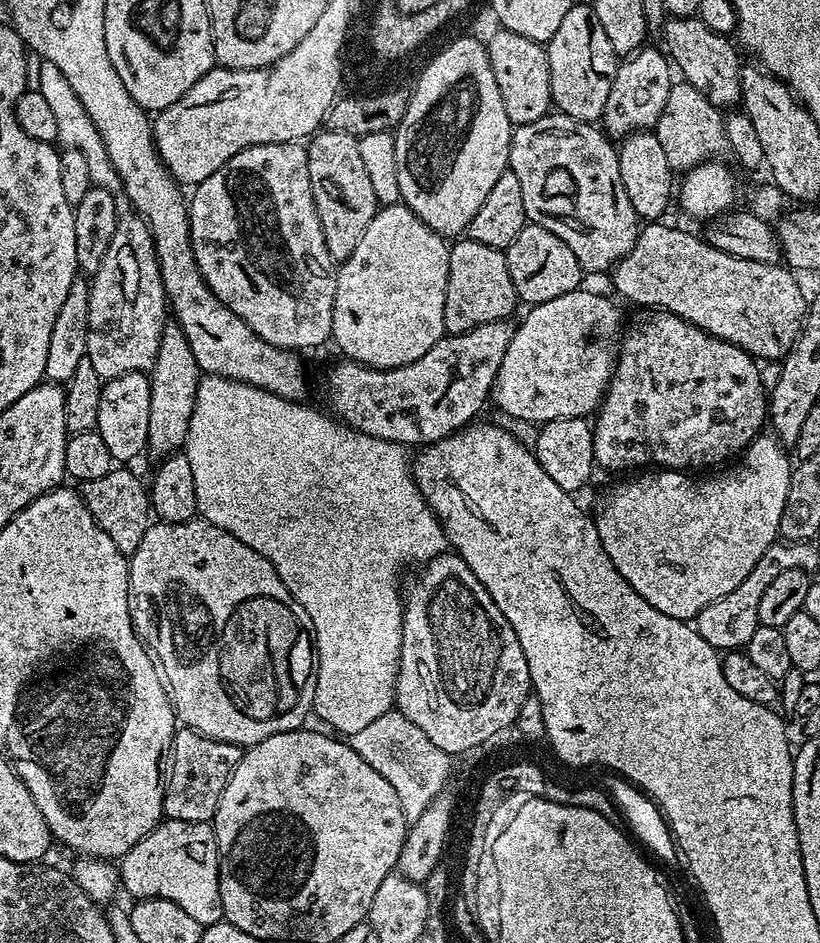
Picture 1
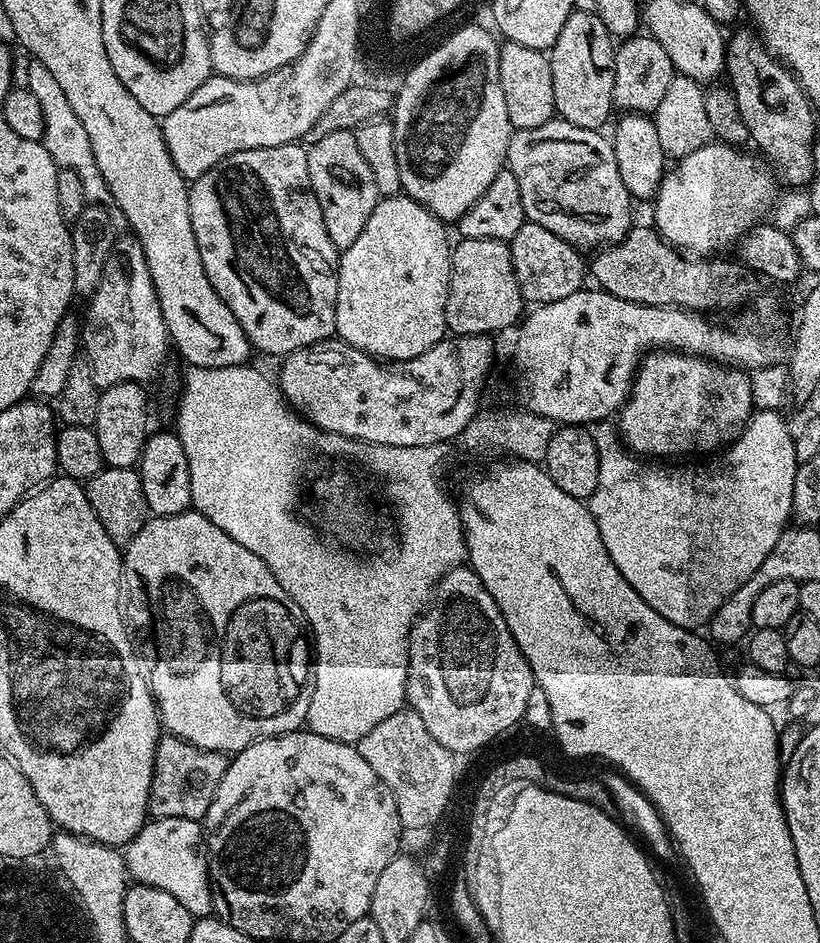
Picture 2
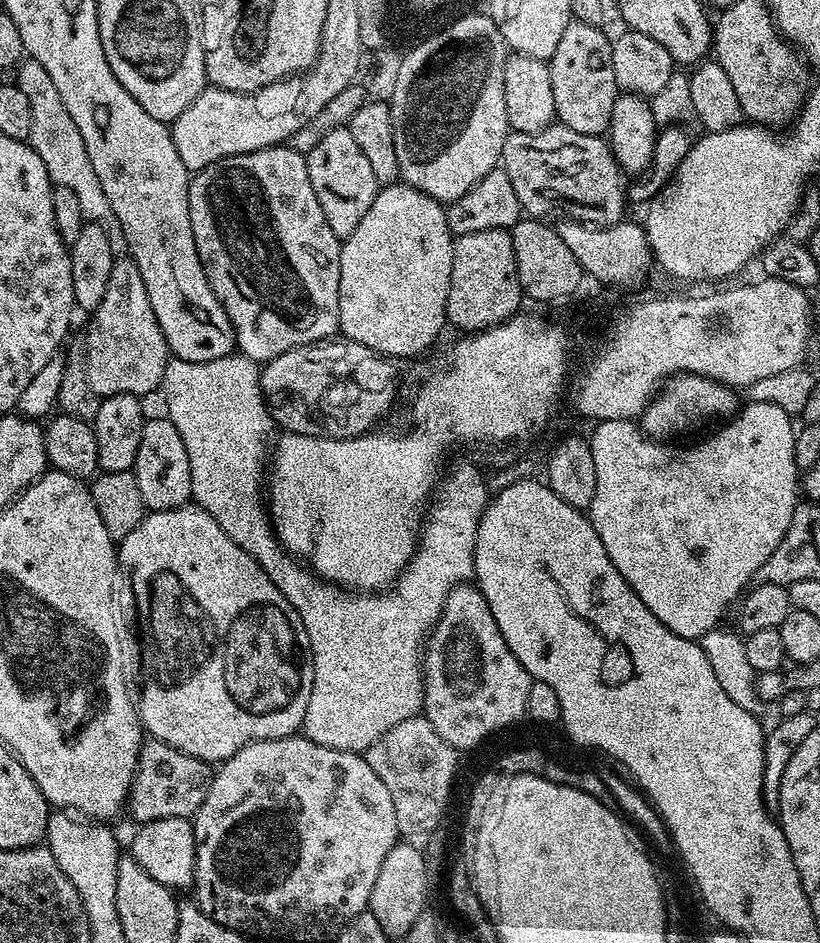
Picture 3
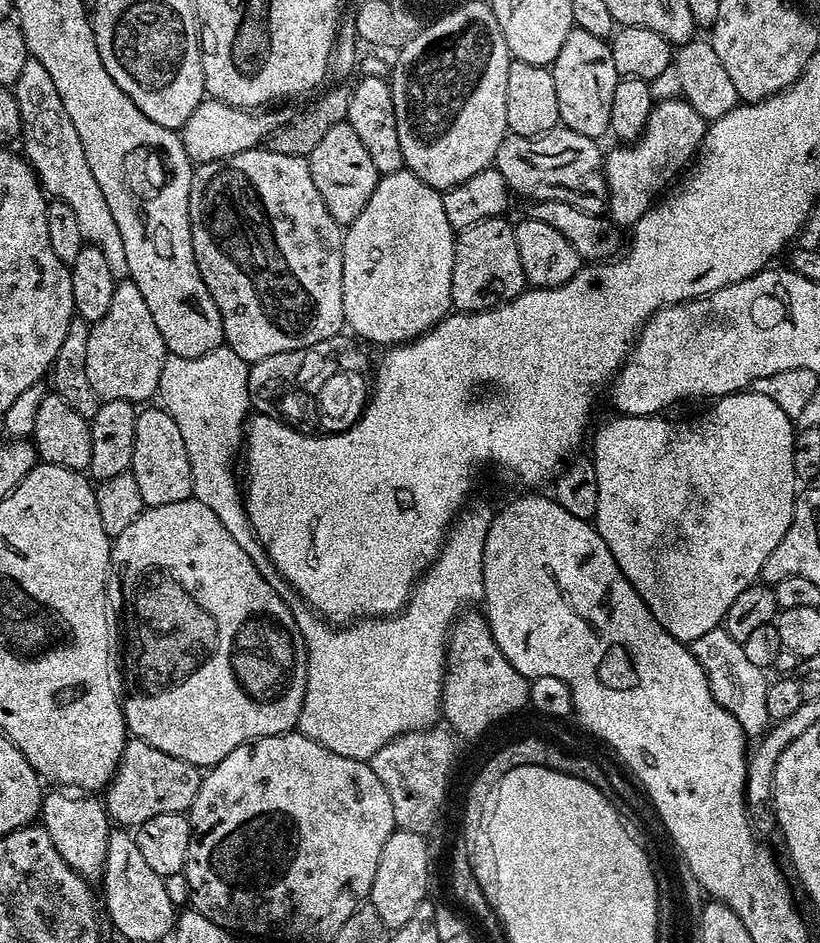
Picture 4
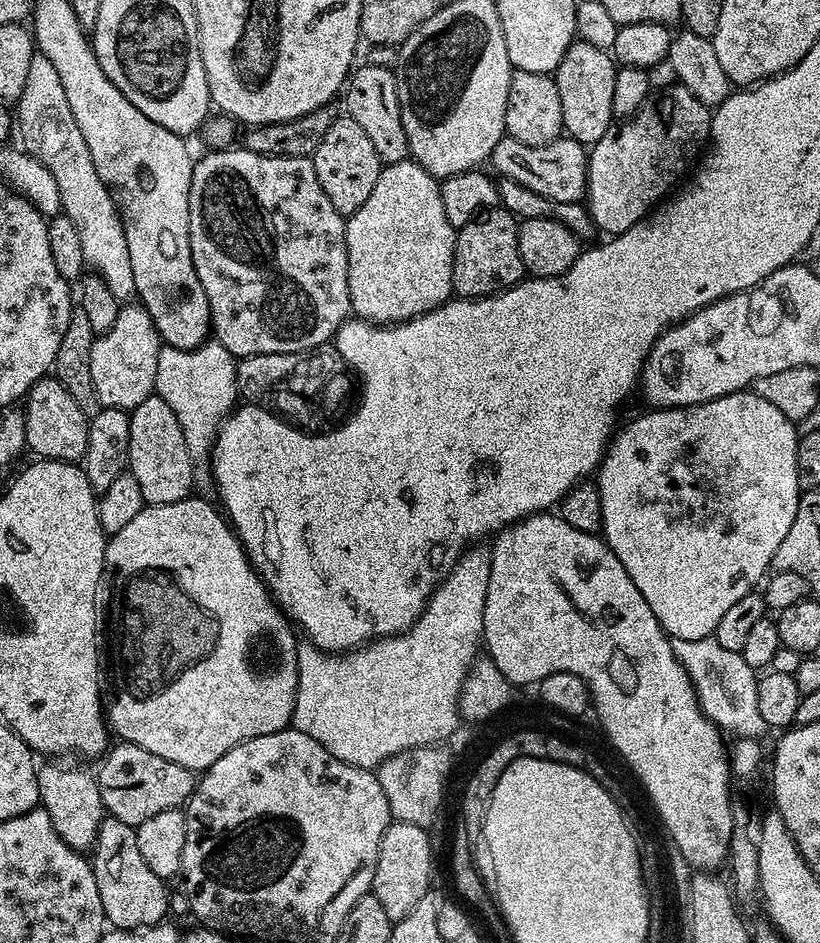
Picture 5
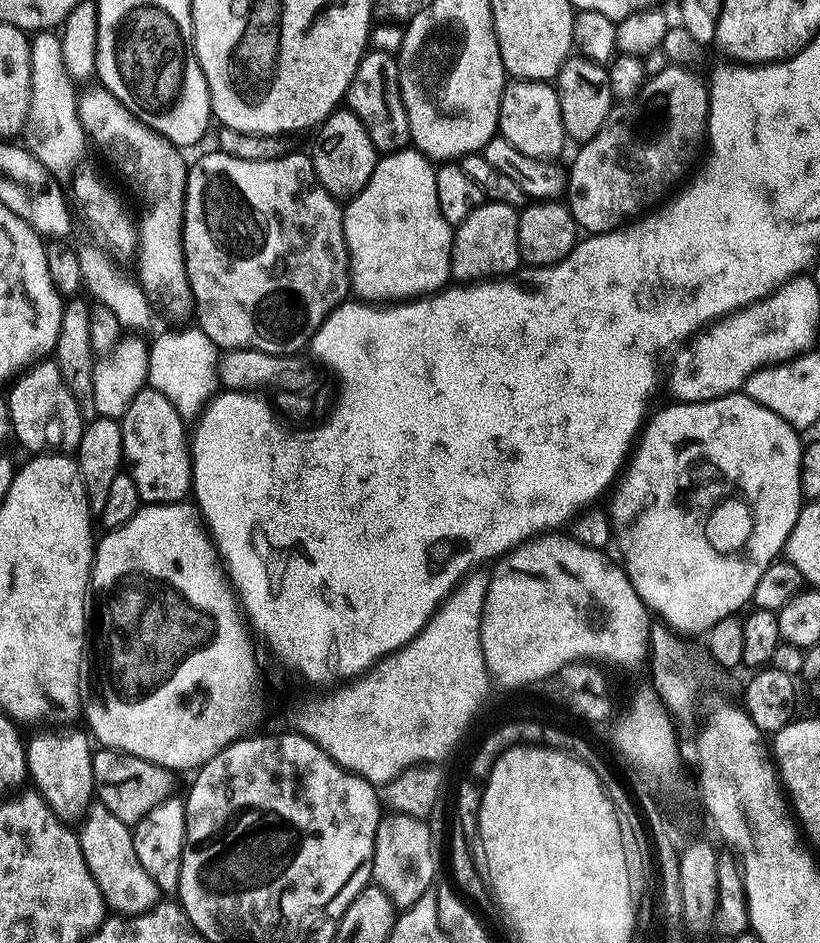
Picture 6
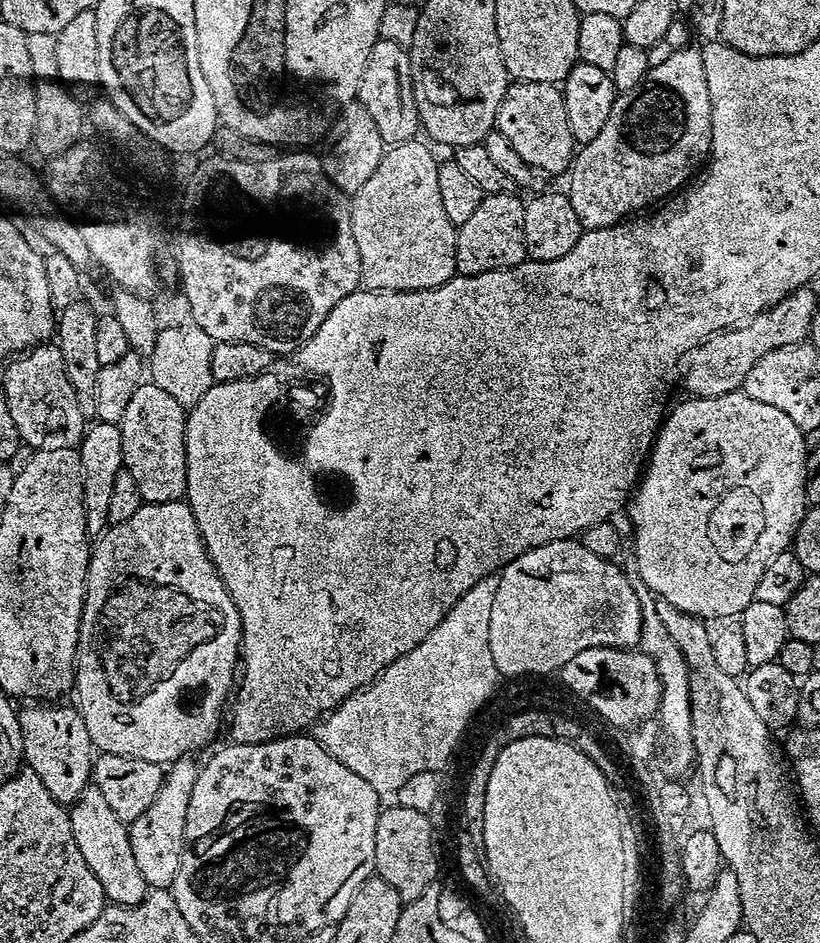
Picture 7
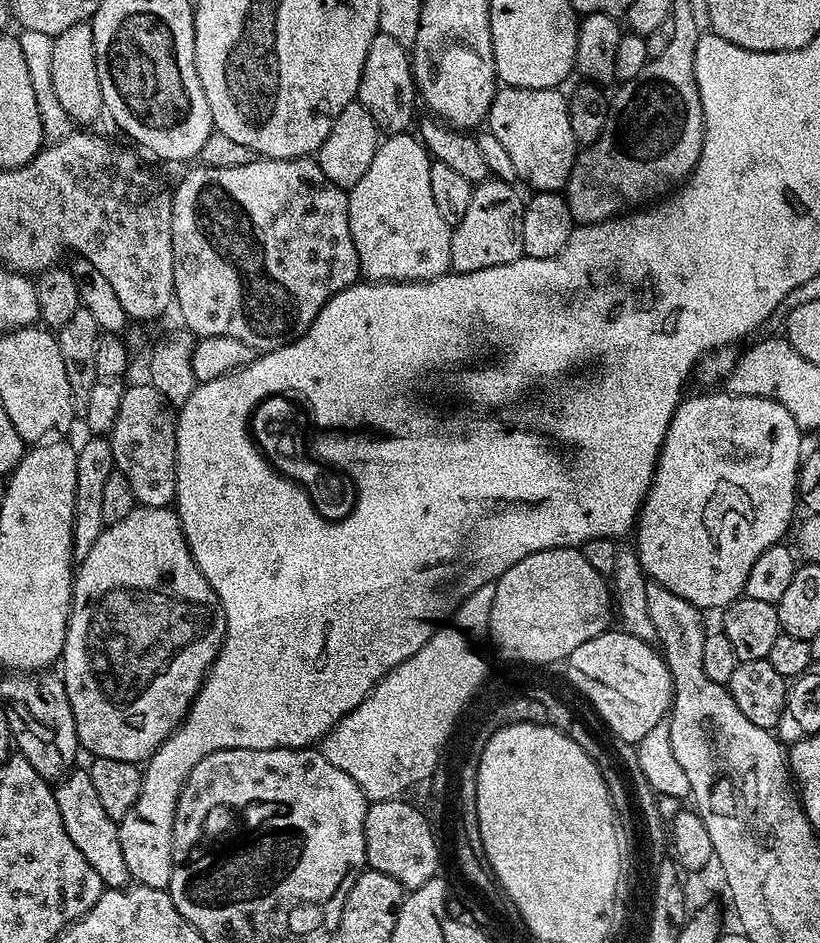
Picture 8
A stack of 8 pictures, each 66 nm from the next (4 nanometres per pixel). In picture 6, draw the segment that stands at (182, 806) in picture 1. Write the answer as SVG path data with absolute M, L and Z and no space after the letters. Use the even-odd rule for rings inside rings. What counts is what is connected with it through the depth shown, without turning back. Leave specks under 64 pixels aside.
M96 750L92 754L92 769L94 770L94 796L97 801L114 814L114 818L121 820L123 824L134 826L144 816L148 816L159 804L173 799L176 788L176 780L173 769L163 768L154 762L146 762L146 758L131 756L125 752L115 750Z

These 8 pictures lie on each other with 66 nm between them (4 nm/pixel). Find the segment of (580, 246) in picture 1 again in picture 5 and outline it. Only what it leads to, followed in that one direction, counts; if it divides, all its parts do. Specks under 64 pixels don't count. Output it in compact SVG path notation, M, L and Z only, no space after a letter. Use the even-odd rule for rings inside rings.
M505 134L494 146L490 157L503 179L513 180L534 190L534 194L550 198L556 204L574 204L585 199L588 190L588 152L585 145L571 138L551 140L542 146L526 146Z

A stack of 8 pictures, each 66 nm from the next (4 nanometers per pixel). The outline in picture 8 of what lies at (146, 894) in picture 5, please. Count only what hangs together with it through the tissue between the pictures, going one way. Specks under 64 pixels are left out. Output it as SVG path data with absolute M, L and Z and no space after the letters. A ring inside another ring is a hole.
M87 770L67 773L55 785L58 810L62 814L62 824L66 826L66 832L70 834L70 840L82 854L94 870L98 870L98 876L102 878L105 889L124 888L129 883L126 857L122 854L122 842L117 821L111 820L98 799L98 790L94 790L94 782Z

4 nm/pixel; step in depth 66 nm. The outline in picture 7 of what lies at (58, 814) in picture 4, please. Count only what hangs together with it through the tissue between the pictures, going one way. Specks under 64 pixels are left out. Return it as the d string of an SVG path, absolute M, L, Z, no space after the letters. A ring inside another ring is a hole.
M28 706L25 712L19 713L20 733L24 739L24 764L38 778L42 780L42 786L50 792L50 798L54 798L63 806L70 806L82 794L82 790L90 787L92 779L92 762L94 749L92 740L86 734L84 719L80 717L79 711L72 708L36 708L40 706Z

